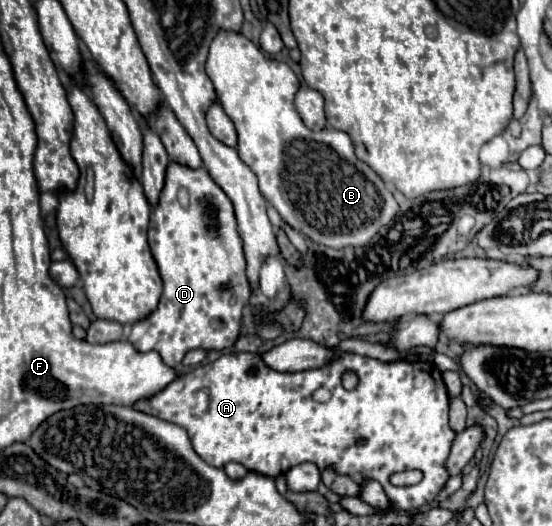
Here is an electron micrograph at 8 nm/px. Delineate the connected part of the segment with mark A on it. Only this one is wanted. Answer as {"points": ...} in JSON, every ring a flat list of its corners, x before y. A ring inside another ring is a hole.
{"points":[[335,348,335,356,321,368,283,374,271,370,259,354,227,354,183,374,159,394,139,400,135,408,185,428,195,452,215,468,223,468,227,462,239,462,251,472,277,478,285,474,287,468,313,462,321,472,333,468,337,474,351,476,357,482,381,482,395,510,417,510,433,502,449,480,445,462,455,430,449,426,449,394,441,370,433,362,381,362],[347,370,359,376,359,386,355,390,345,390,341,386,341,376],[359,440,365,440,365,444,359,446],[407,470,423,472,423,480,415,486,393,486,389,482,391,474]]}

